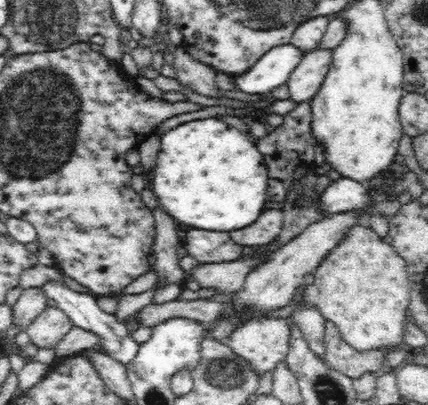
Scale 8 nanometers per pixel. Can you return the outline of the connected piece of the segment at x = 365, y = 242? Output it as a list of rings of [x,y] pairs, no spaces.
[[[352,226],[346,238],[334,247],[317,267],[314,282],[305,285],[287,305],[254,314],[250,320],[282,320],[302,303],[311,303],[327,320],[337,326],[342,339],[356,351],[390,352],[402,349],[408,322],[410,283],[405,260],[380,239],[370,227]]]

